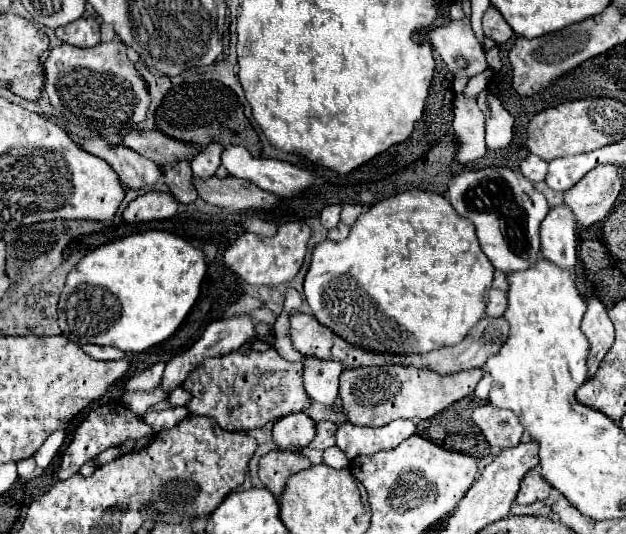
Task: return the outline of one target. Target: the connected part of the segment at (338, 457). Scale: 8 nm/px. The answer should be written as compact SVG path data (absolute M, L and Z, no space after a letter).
M332 446L332 448L324 450L324 464L328 464L330 468L336 468L336 470L342 470L348 466L348 458L336 446Z

